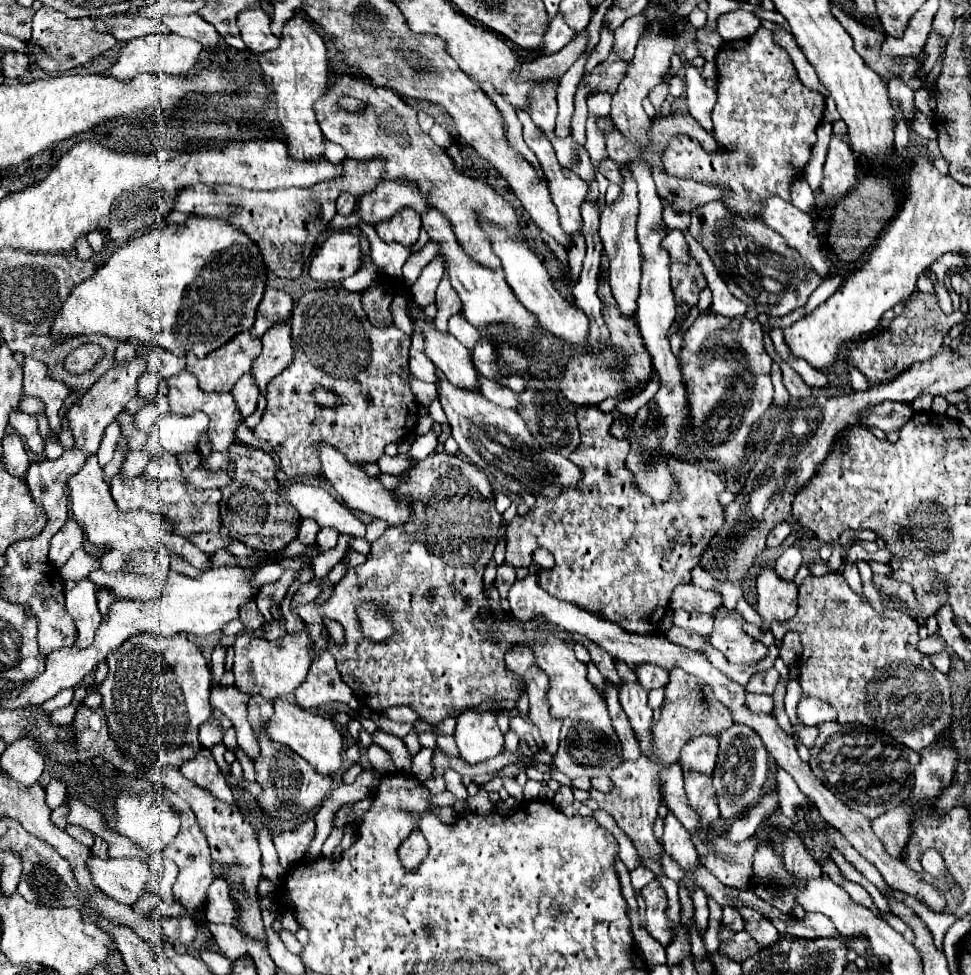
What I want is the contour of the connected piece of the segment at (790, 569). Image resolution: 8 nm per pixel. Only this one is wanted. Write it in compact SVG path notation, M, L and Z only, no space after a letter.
M790 545L778 559L776 559L776 571L784 579L794 579L798 567L802 565L802 553L796 545Z

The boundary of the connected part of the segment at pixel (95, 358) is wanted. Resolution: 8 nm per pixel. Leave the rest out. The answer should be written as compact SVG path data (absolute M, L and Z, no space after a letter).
M84 343L66 355L64 369L72 375L82 375L82 373L88 373L90 369L94 369L102 361L102 357L104 357L104 349L100 345Z

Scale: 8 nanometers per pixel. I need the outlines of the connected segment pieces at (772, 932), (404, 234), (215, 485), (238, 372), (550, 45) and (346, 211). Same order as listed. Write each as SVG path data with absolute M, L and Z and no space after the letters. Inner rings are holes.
M744 907L744 909L740 909L740 915L742 915L744 923L746 923L744 929L758 941L760 947L766 947L770 943L776 943L778 931L776 931L776 927L772 927L772 929L768 927L770 925L770 919L762 917L760 911L750 909L750 907ZM768 939L770 939L770 943L768 943Z
M402 207L398 213L394 213L388 221L380 221L376 227L378 237L384 243L402 243L402 245L412 245L418 241L418 231L420 231L420 215L410 209Z
M196 467L186 481L192 489L222 489L232 483L232 477L226 471L210 471L204 467Z
M248 331L238 333L234 339L230 339L224 347L208 353L208 357L198 359L192 353L186 353L186 369L198 379L198 385L204 393L220 393L220 391L232 391L234 383L244 375L250 373L254 367L256 357L260 355L262 343L258 337L252 337Z
M558 11L556 17L552 19L552 23L550 23L550 29L548 29L546 37L544 37L542 49L544 49L546 55L556 53L556 51L560 51L572 37L574 37L574 31L572 31L570 25L566 23L564 15Z
M340 193L336 209L340 215L352 215L352 209L356 205L356 197L352 193Z

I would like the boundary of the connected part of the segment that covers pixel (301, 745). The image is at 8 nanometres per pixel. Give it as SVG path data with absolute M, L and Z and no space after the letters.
M288 699L274 701L274 715L270 717L268 735L272 741L288 745L292 751L296 751L300 757L304 757L322 775L334 777L342 767L342 747L344 745L342 745L342 735L336 729L334 721L320 713L306 711Z

